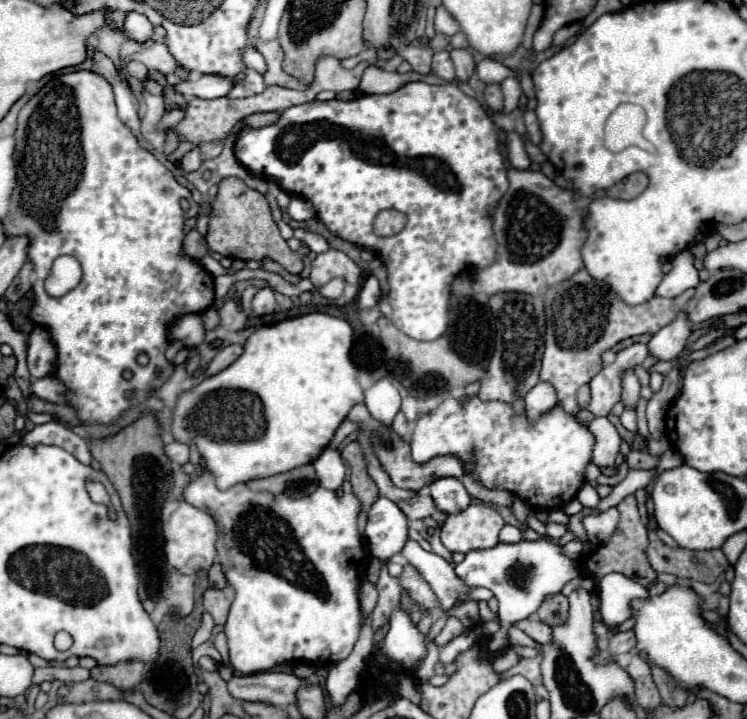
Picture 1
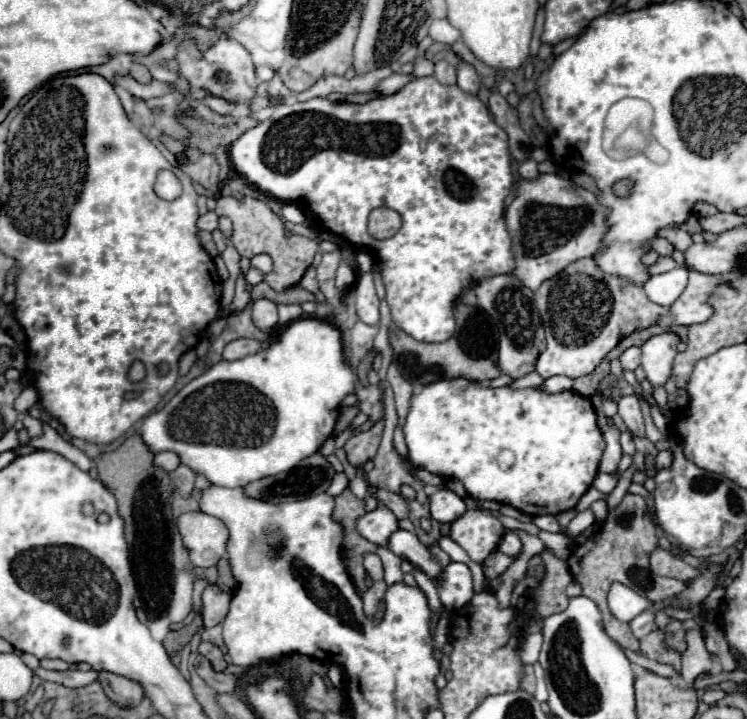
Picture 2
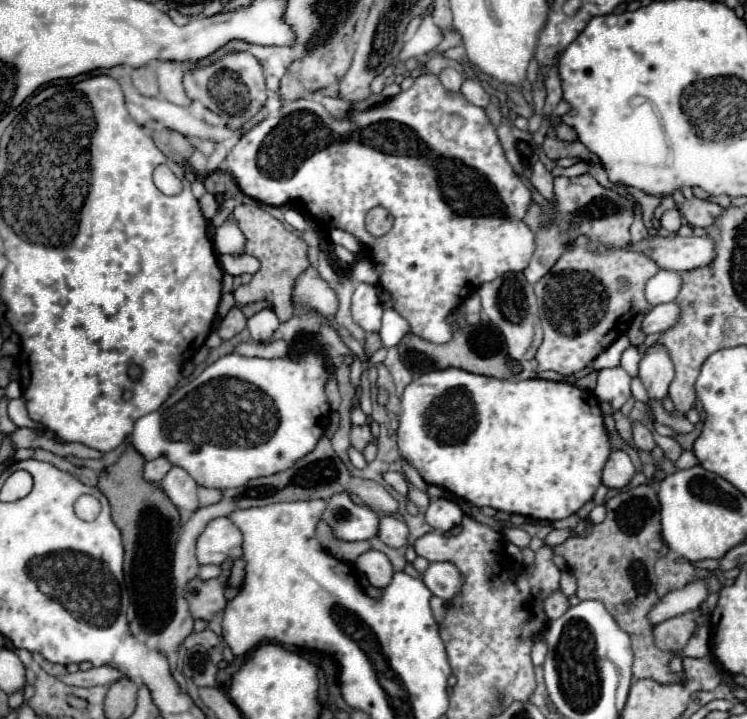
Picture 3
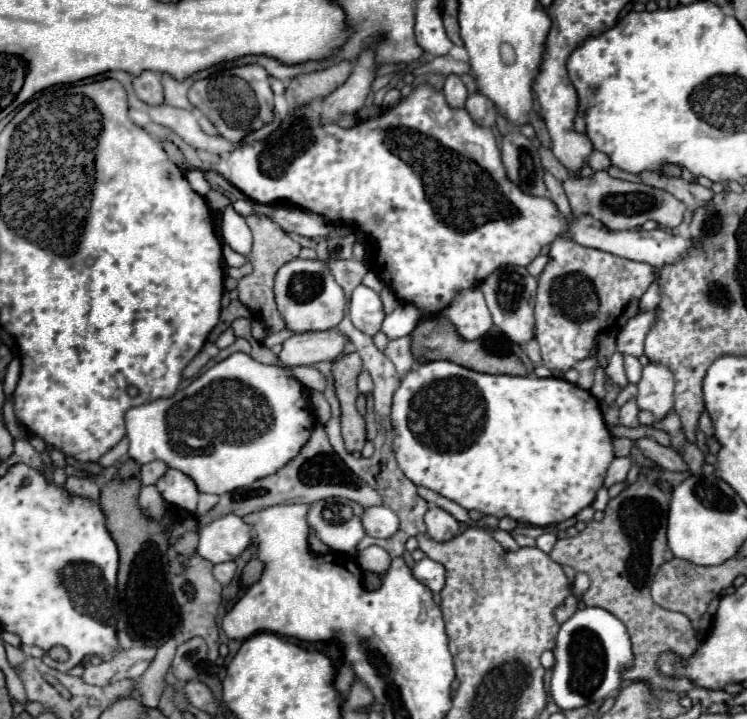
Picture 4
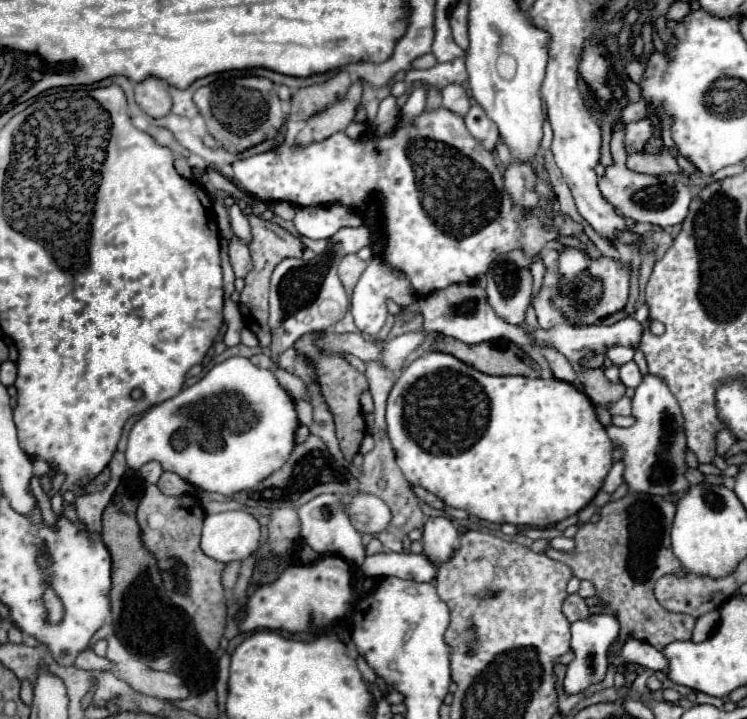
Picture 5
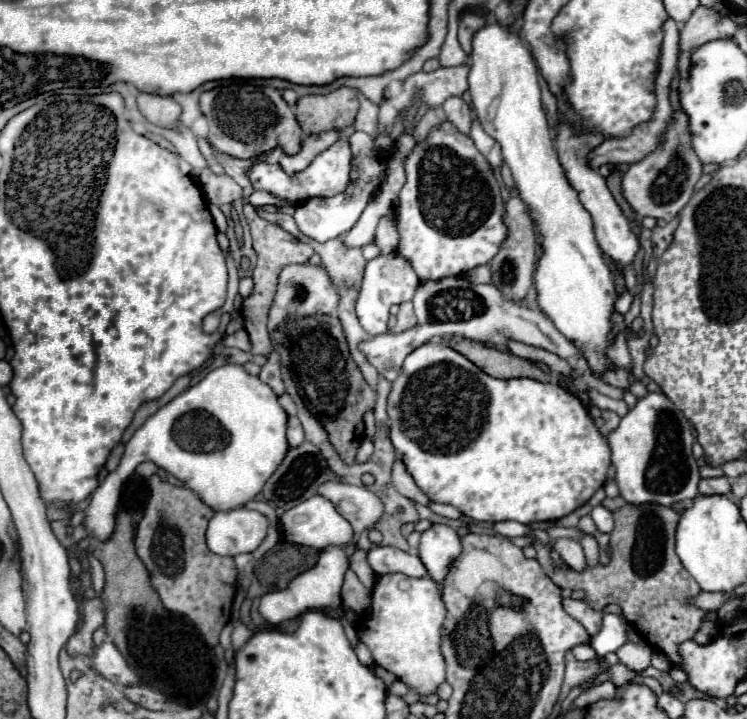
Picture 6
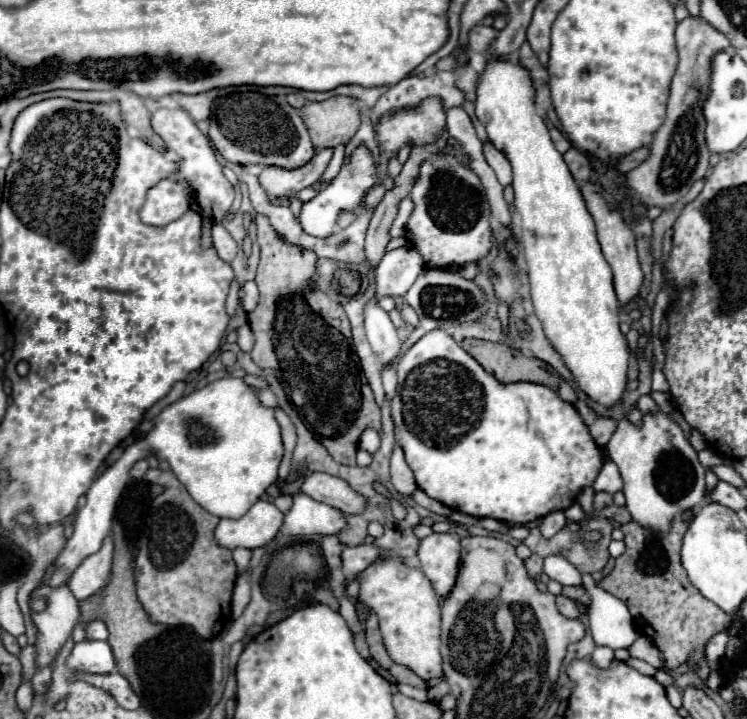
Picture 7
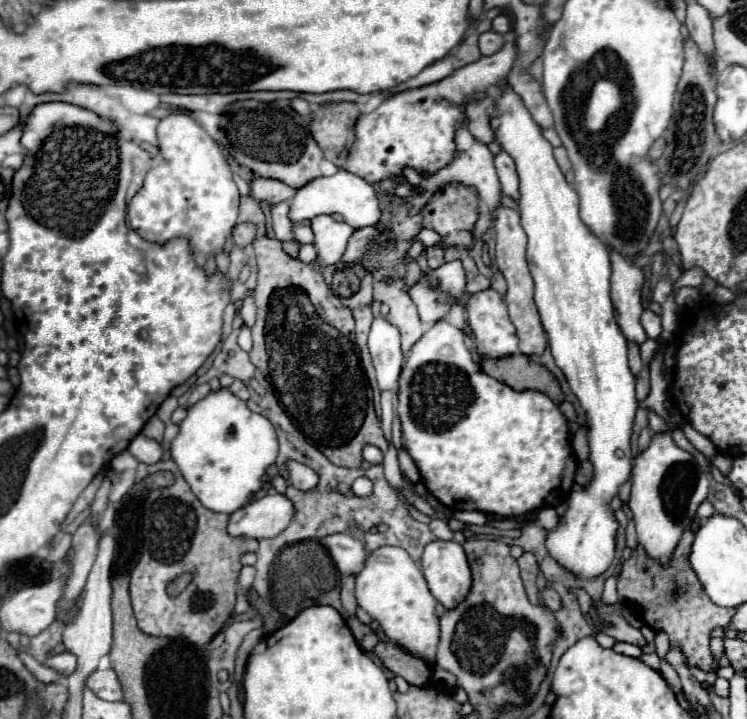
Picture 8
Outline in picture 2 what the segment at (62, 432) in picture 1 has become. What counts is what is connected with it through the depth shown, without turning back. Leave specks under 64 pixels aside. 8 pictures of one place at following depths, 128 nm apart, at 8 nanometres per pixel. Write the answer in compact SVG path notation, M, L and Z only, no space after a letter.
M44 426L44 432L40 436L36 436L36 438L30 438L28 444L32 448L36 448L36 450L54 450L54 452L66 456L68 460L72 460L80 470L88 472L90 466L92 466L90 458L80 448L76 448L70 442L66 442L52 426Z

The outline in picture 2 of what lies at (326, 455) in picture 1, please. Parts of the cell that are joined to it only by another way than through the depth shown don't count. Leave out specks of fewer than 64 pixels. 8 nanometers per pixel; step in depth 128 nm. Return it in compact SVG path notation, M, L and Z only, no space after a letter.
M336 472L334 478L332 478L332 484L330 484L330 488L328 488L328 494L338 496L344 488L346 488L346 474L344 474L344 472Z

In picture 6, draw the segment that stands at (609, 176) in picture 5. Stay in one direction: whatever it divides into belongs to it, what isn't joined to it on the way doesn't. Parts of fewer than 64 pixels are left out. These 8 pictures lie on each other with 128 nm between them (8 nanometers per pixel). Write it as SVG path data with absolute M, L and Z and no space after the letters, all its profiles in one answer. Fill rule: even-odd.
M676 112L672 126L668 126L668 132L664 134L660 146L652 154L648 154L648 158L630 164L630 168L624 172L622 194L640 218L652 216L656 220L670 222L682 212L682 208L692 198L694 184L700 176L702 176L702 164L696 158L690 144L688 116L684 112ZM650 186L652 186L652 196L650 196Z

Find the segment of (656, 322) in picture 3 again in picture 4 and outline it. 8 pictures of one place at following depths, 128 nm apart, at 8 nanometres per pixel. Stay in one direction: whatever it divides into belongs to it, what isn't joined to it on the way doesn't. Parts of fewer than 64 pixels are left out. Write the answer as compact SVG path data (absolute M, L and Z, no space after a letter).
M650 310L644 314L634 316L620 332L624 332L624 336L618 336L616 344L618 350L624 348L624 354L632 354L632 356L642 356L644 354L644 338L650 332L650 328L654 326L658 318L658 310Z

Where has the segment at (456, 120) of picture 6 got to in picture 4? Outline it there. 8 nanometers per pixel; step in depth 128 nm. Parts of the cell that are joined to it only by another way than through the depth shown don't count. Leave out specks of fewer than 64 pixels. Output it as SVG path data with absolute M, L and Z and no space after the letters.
M458 74L446 76L444 96L446 96L446 102L448 102L452 108L462 108L462 106L464 106L466 96L468 96L468 90L466 90L466 86L462 84L462 80L460 80Z

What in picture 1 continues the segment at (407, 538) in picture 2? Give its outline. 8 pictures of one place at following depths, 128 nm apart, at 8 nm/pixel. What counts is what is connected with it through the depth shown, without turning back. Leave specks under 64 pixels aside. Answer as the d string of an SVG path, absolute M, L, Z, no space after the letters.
M408 540L402 554L406 560L424 574L424 580L432 586L436 596L440 598L444 610L450 610L456 602L470 600L490 600L492 592L488 588L468 588L454 572L454 566L434 552L422 550L416 542Z

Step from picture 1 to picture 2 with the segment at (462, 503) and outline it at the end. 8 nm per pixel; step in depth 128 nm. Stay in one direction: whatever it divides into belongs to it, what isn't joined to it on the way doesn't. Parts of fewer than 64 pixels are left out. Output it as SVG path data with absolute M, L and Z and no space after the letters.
M438 486L436 492L430 496L430 512L432 512L432 518L438 522L452 524L466 510L468 510L468 506L466 506L464 498L460 498L448 486Z

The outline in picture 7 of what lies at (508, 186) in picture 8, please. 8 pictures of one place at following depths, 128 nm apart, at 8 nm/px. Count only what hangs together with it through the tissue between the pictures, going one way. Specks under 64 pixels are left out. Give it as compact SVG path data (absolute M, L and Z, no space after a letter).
M484 142L484 158L488 162L488 166L494 170L498 182L502 186L508 186L512 182L512 170L510 170L510 164L508 160L504 158L504 154L500 154L500 150L494 148L492 142Z

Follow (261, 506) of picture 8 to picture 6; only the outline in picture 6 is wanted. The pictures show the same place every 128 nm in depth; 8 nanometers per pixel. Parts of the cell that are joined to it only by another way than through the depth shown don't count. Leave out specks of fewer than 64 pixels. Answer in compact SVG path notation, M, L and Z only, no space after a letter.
M236 508L216 512L208 522L206 544L218 556L238 556L254 552L266 536L268 520L254 510Z

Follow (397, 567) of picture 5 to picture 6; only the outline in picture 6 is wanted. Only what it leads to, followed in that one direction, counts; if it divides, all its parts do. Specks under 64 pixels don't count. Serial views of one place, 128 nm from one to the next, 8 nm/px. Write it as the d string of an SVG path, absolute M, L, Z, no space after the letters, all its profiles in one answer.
M374 546L368 552L368 564L378 576L400 572L410 578L428 578L428 572L418 554L404 552L392 546Z

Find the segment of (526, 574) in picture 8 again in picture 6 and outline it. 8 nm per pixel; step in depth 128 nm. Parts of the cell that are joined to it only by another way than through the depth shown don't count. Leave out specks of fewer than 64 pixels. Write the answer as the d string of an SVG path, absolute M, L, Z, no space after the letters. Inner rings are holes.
M626 504L618 510L612 512L614 516L614 530L610 532L610 542L608 546L612 548L610 552L610 562L608 564L596 564L596 566L586 566L582 572L576 572L574 568L558 568L550 556L550 550L542 544L542 542L534 542L534 548L538 552L538 562L544 566L546 574L560 586L560 588L572 588L572 590L586 590L586 602L594 608L594 610L602 610L606 604L618 602L624 604L620 606L624 610L626 620L636 628L636 632L656 650L664 652L674 664L680 664L680 656L678 656L678 644L684 640L694 638L694 634L698 632L702 620L706 616L714 618L716 612L702 612L696 610L694 606L684 604L692 594L700 592L698 582L684 570L684 566L680 564L676 552L674 552L674 532L676 532L676 522L678 522L678 514L672 508L660 506L660 504ZM648 588L648 590L646 590ZM652 592L652 594L648 594ZM620 594L620 598L616 600L614 596Z

